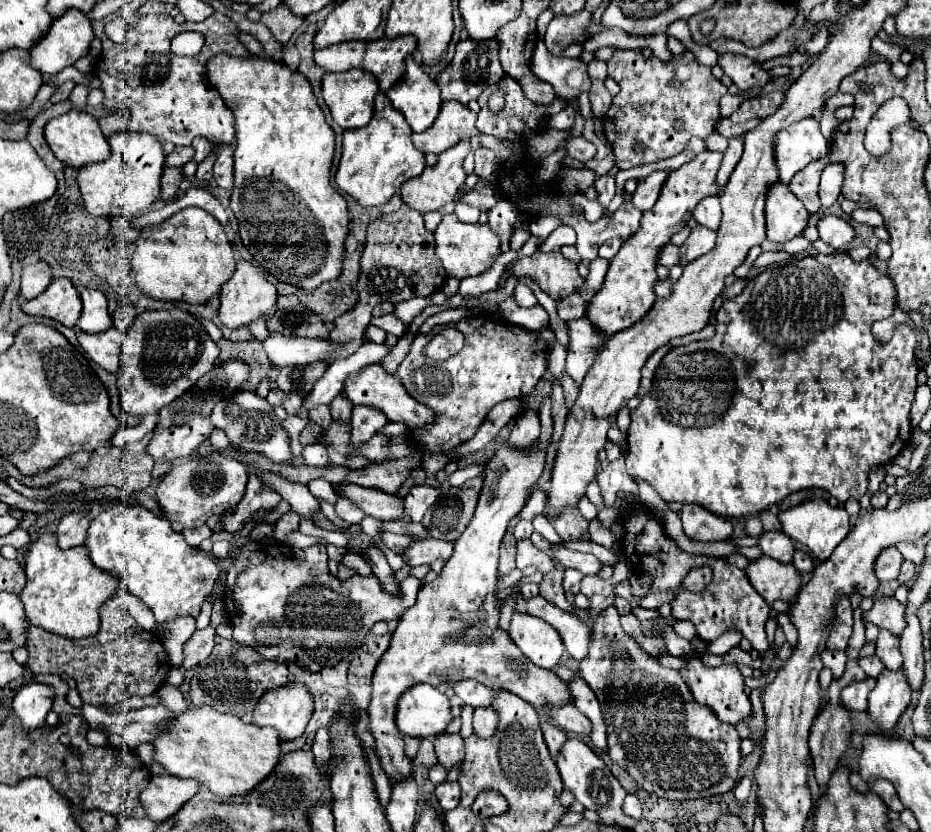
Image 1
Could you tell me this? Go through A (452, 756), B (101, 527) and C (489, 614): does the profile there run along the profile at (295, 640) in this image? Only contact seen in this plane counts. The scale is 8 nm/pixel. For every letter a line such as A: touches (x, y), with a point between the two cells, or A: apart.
A: apart
B: touches (218, 565)
C: touches (413, 604)

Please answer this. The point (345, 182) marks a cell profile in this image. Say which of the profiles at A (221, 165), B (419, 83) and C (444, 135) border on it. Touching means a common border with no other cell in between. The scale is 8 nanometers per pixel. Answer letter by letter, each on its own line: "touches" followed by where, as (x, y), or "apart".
A: apart
B: touches (400, 112)
C: touches (415, 146)

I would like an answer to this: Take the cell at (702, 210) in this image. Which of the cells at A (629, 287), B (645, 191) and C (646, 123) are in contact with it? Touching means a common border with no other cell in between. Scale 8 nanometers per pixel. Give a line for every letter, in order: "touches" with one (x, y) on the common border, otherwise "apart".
A: touches (701, 200)
B: apart
C: apart

